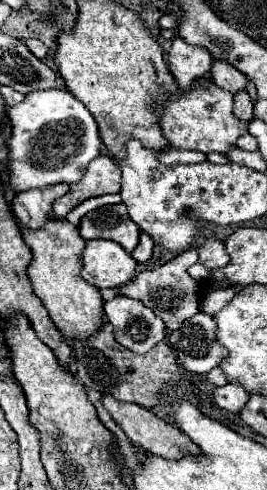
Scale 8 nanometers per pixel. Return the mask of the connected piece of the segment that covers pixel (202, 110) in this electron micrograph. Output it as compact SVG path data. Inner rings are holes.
M192 82L192 90L190 92L180 92L176 98L170 100L170 104L166 104L162 108L162 116L160 116L160 126L162 126L162 134L164 138L172 144L172 148L188 148L188 150L200 150L204 154L208 152L220 152L226 154L236 140L246 134L248 124L234 118L232 114L232 96L230 92L208 84L208 88L204 88L202 84L198 86L196 82Z

